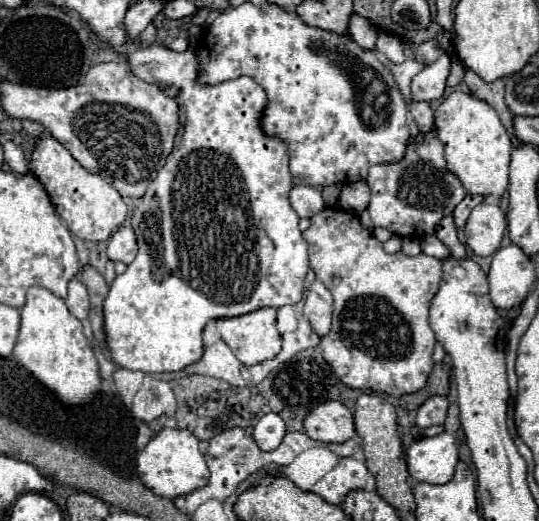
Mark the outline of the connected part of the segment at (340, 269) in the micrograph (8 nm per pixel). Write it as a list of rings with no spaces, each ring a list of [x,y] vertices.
[[[326,208],[322,214],[316,214],[312,218],[312,226],[304,232],[304,238],[308,242],[310,268],[316,272],[316,280],[322,280],[334,296],[332,330],[326,338],[322,338],[320,348],[338,378],[342,378],[342,382],[350,388],[368,388],[370,392],[384,392],[396,398],[422,390],[434,366],[432,350],[436,334],[430,328],[428,310],[442,282],[440,260],[426,254],[412,258],[402,252],[386,254],[382,250],[382,242],[378,242],[372,232],[360,224],[356,214],[334,208]]]

